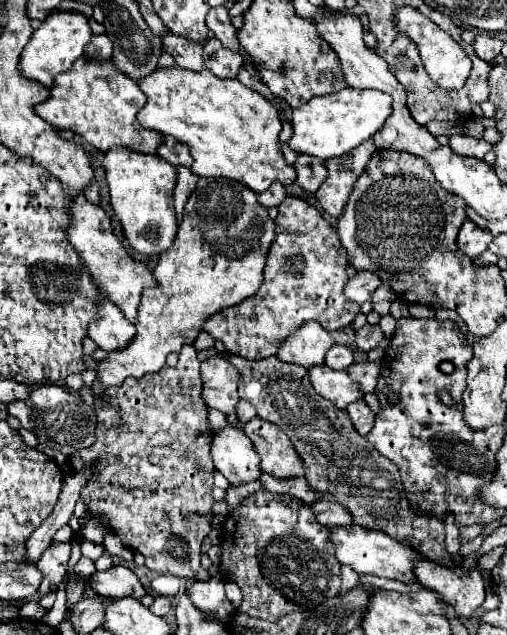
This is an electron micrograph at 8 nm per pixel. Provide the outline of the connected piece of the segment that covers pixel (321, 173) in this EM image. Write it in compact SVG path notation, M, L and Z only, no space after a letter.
M299 155L295 169L297 169L297 183L307 193L315 193L319 189L319 185L323 183L323 179L327 177L325 161L323 159L311 159L309 155Z

